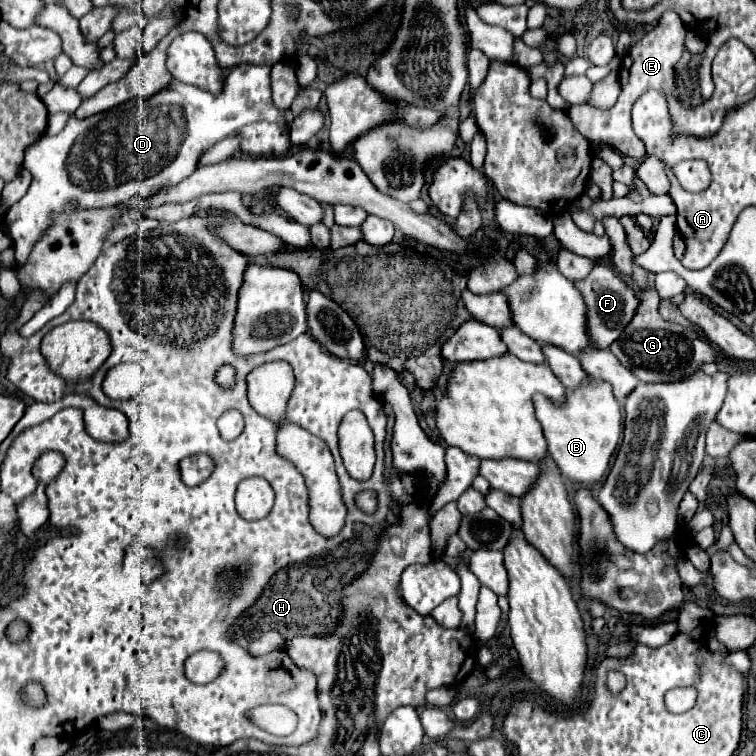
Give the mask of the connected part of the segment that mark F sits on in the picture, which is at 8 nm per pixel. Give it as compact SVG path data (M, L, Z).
M595 266L591 276L575 286L579 288L579 292L583 292L583 298L587 300L587 320L591 320L591 336L595 336L595 344L599 344L599 348L611 346L637 312L639 298L633 286L621 276L617 276L613 268L607 266Z

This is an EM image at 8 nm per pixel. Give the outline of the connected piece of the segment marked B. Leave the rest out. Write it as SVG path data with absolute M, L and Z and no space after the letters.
M591 380L583 392L569 390L565 404L551 404L551 400L535 396L535 410L547 440L549 456L561 470L563 478L585 486L599 482L609 470L611 456L623 434L621 406L613 396L611 386L603 384L603 380Z

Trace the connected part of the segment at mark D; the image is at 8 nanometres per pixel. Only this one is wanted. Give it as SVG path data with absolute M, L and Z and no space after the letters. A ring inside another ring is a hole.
M263 64L235 66L225 80L225 92L219 96L171 80L165 90L147 100L129 100L85 120L69 116L59 134L45 134L27 148L25 168L33 180L27 194L11 206L3 222L13 240L17 268L27 262L33 246L51 228L55 214L117 206L135 194L149 198L157 190L191 176L205 148L257 120L293 122L291 112L273 106L271 66Z

